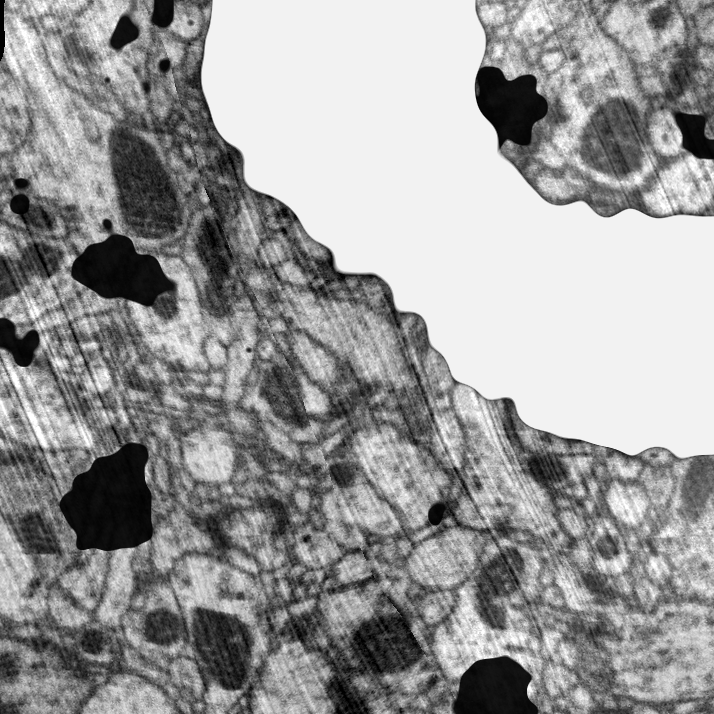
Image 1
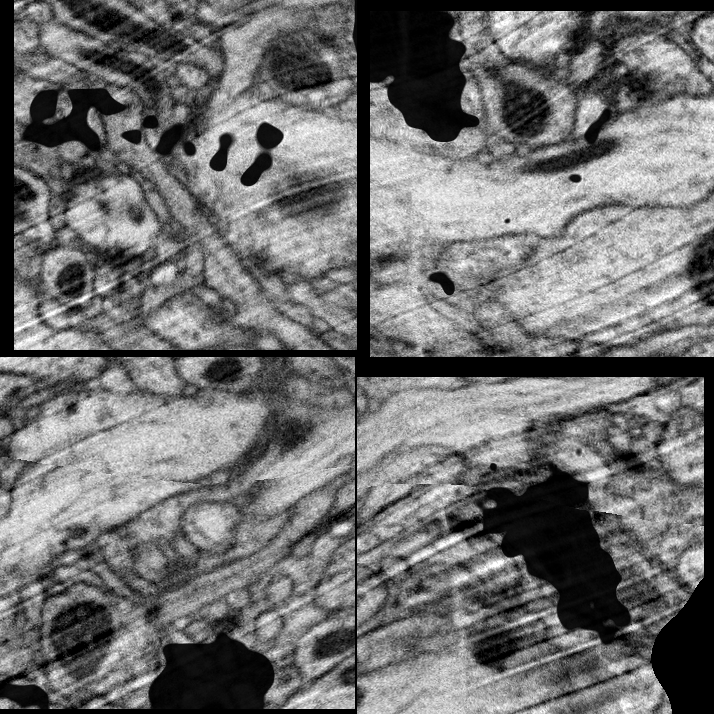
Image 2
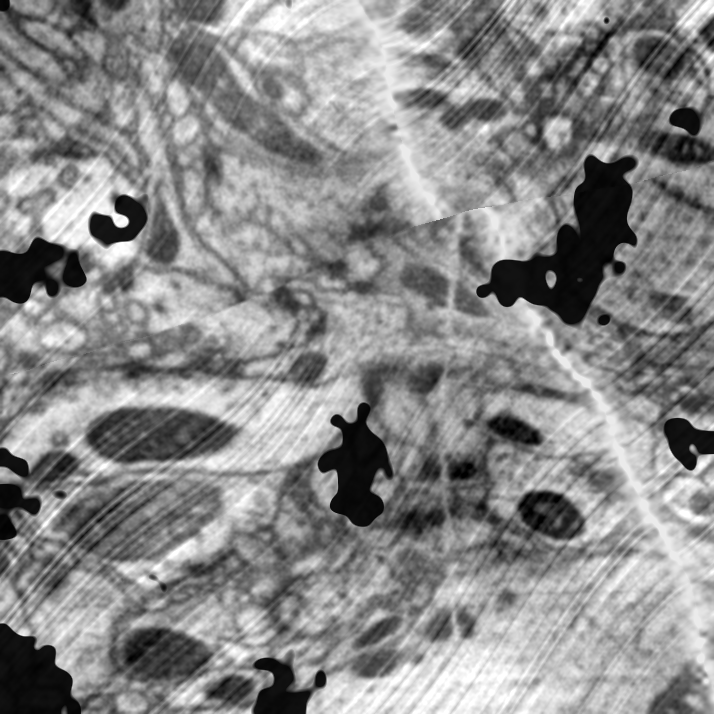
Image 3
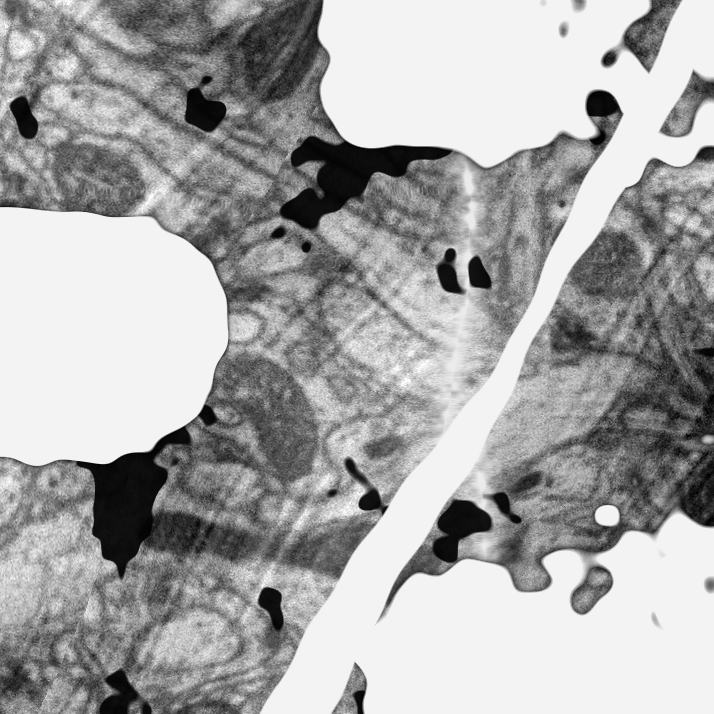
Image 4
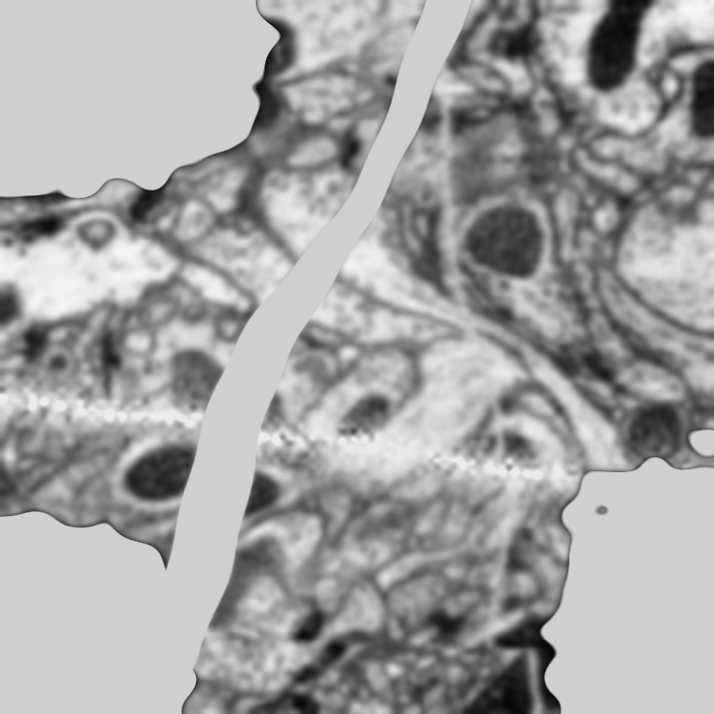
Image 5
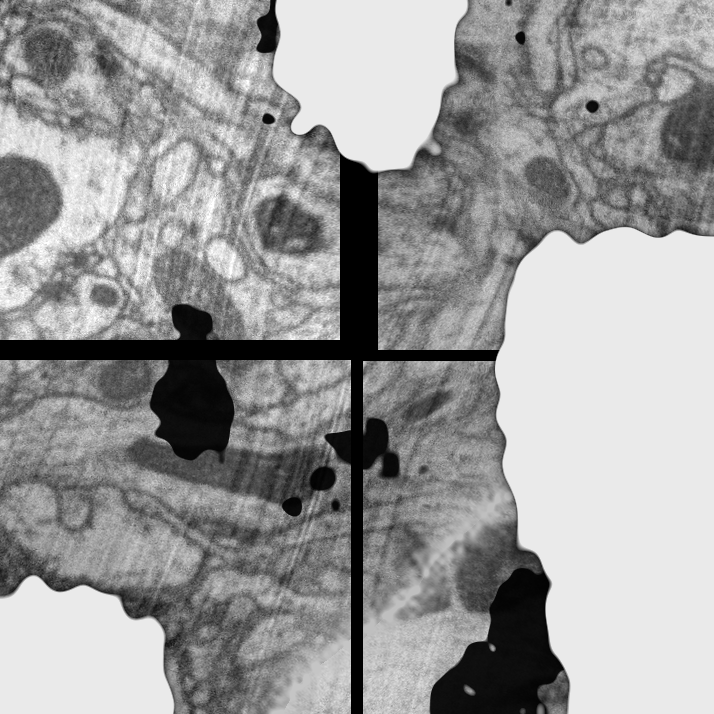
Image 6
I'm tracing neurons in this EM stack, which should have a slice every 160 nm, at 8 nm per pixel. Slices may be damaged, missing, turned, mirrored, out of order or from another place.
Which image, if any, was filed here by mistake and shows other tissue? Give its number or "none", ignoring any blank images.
1

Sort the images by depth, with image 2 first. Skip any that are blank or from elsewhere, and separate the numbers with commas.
2, 3, 5, 4, 6

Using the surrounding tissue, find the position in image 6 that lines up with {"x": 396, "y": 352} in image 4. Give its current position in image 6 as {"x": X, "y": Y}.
{"x": 303, "y": 235}

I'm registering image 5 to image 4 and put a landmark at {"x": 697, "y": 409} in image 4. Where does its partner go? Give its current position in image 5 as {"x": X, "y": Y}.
{"x": 613, "y": 367}

